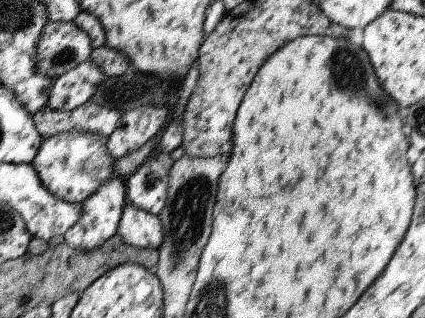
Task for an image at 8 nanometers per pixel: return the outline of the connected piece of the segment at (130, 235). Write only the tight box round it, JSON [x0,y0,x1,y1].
[118,203,165,250]

